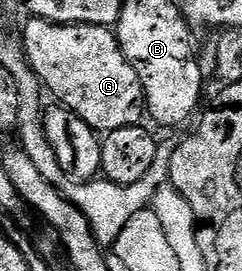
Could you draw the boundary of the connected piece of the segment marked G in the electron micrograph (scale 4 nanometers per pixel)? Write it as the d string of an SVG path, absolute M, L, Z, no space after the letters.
M32 17L24 25L22 40L24 53L28 56L30 67L40 77L41 86L47 92L49 89L60 100L57 102L63 108L81 117L91 129L105 134L122 127L141 124L146 113L144 88L138 79L138 71L134 71L134 67L126 59L111 28L102 25L59 25L56 21Z

